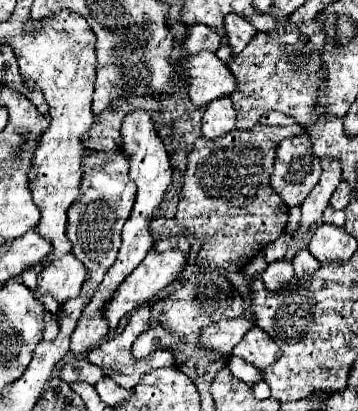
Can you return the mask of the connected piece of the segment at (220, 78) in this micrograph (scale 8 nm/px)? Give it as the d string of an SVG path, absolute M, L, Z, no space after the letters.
M213 52L187 56L181 62L189 82L189 98L195 106L209 106L217 98L231 96L237 90L237 78Z

